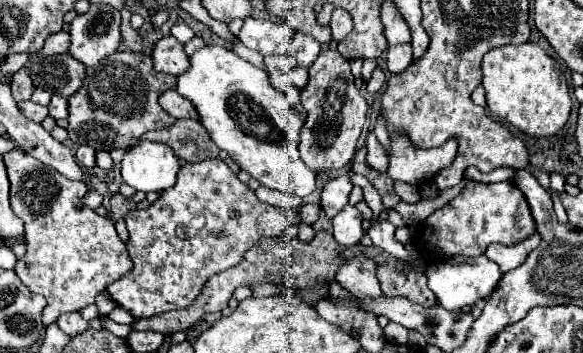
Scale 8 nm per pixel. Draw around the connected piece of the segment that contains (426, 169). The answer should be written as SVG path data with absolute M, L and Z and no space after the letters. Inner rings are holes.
M391 134L391 160L387 174L413 186L431 182L433 176L449 166L457 154L457 138L449 138L443 146L423 150L405 146L405 138Z

